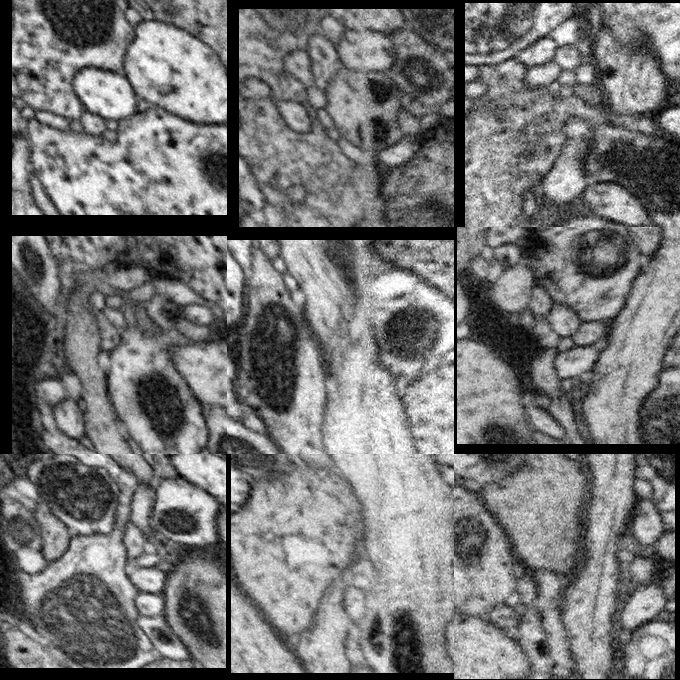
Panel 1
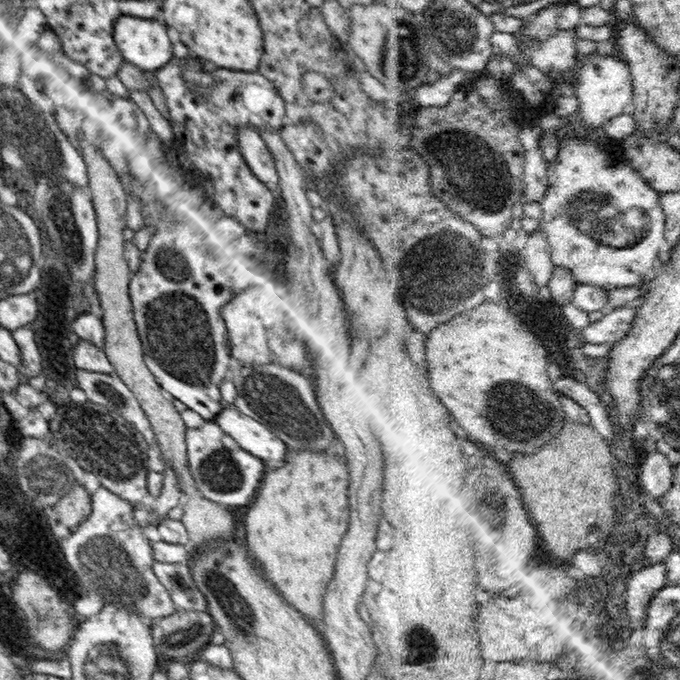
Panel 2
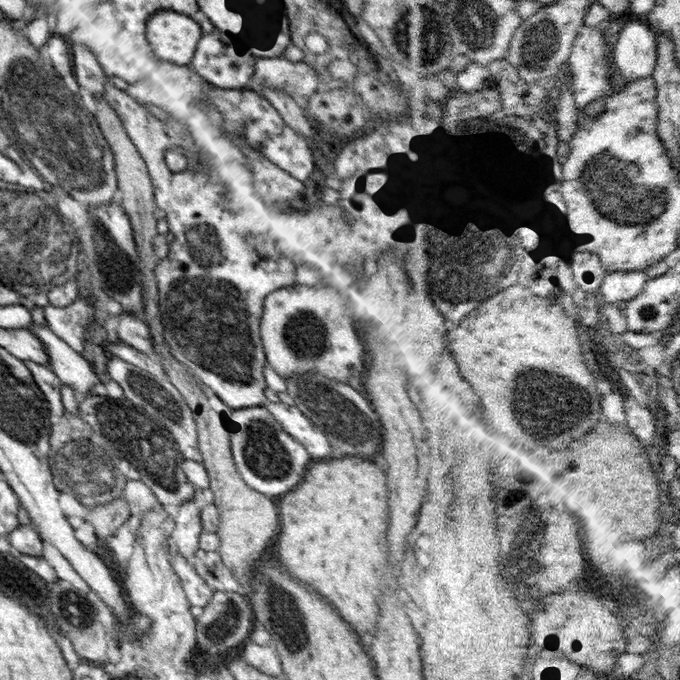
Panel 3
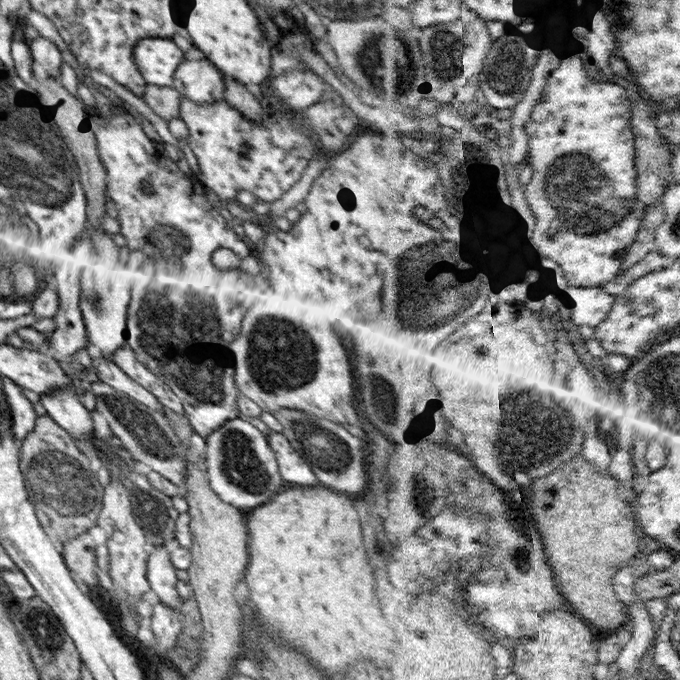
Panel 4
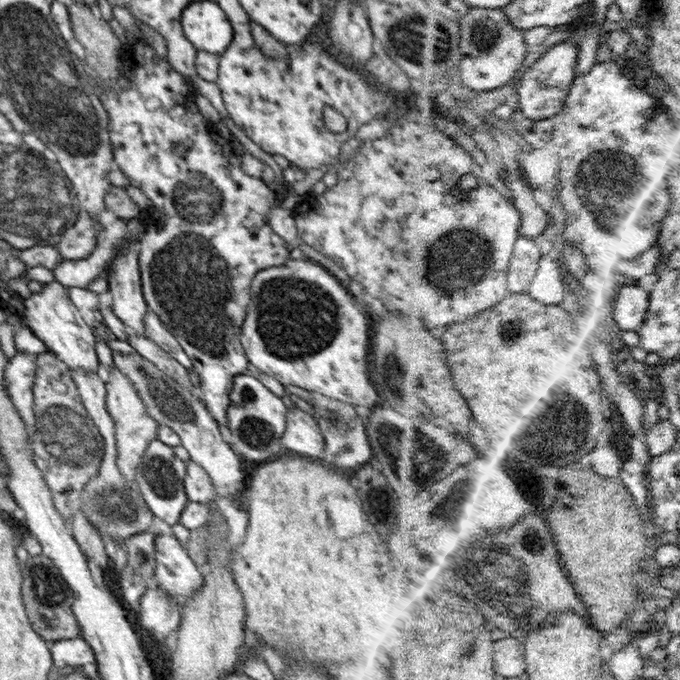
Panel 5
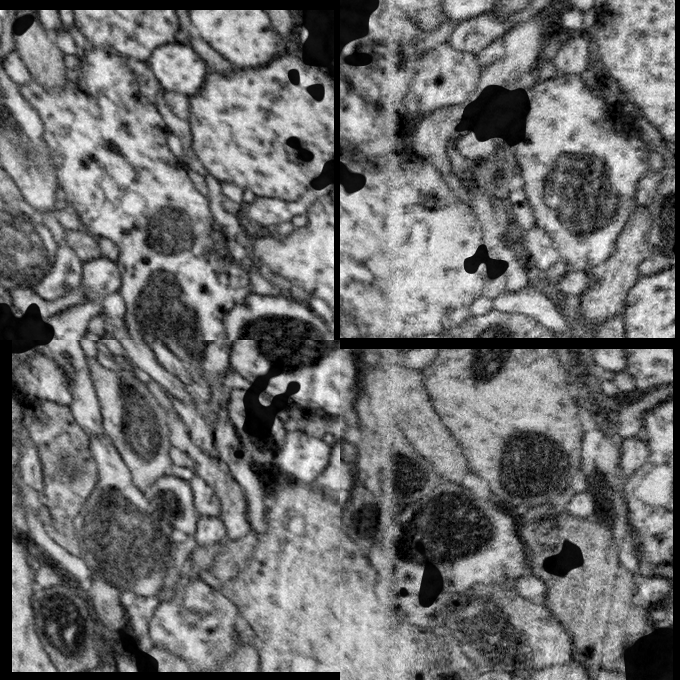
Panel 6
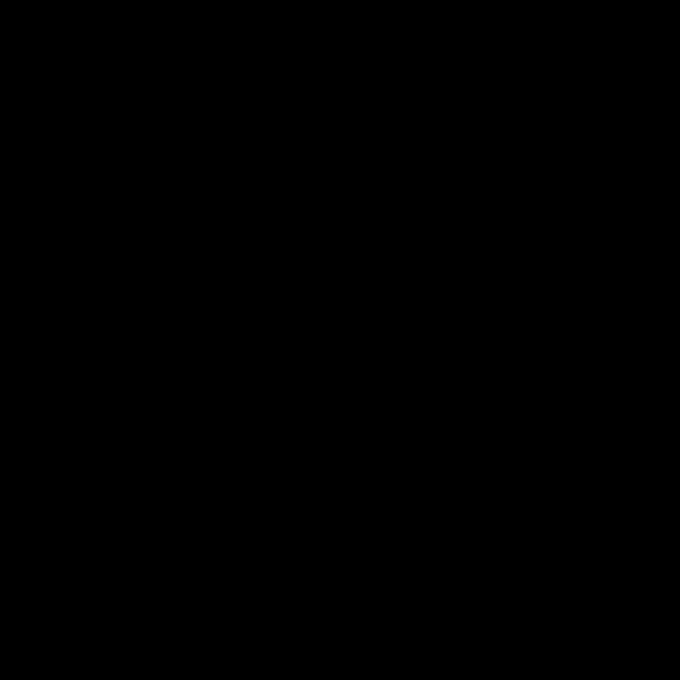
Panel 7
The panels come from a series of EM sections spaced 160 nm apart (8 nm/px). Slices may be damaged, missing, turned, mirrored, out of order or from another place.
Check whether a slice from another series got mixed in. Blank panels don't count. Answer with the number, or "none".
none

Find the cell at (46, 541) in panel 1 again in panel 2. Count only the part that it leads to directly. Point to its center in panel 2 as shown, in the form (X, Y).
(73, 510)

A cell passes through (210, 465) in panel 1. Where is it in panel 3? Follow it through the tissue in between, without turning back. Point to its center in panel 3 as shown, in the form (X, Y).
(295, 423)

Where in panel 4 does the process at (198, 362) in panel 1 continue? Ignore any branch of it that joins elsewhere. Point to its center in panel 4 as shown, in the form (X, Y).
(286, 358)

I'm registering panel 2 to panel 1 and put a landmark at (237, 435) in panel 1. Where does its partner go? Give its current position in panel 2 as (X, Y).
(265, 370)

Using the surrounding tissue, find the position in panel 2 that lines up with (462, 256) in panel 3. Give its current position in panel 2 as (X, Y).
(434, 273)

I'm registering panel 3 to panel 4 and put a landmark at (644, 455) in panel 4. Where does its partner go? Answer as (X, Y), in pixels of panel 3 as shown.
(666, 437)

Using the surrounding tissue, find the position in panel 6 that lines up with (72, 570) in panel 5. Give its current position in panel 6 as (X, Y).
(79, 599)

